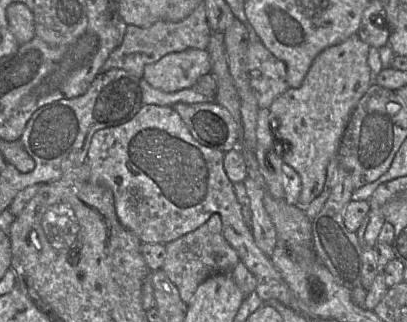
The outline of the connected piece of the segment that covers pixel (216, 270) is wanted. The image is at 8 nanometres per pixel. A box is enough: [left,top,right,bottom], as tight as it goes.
[162,214,240,305]

